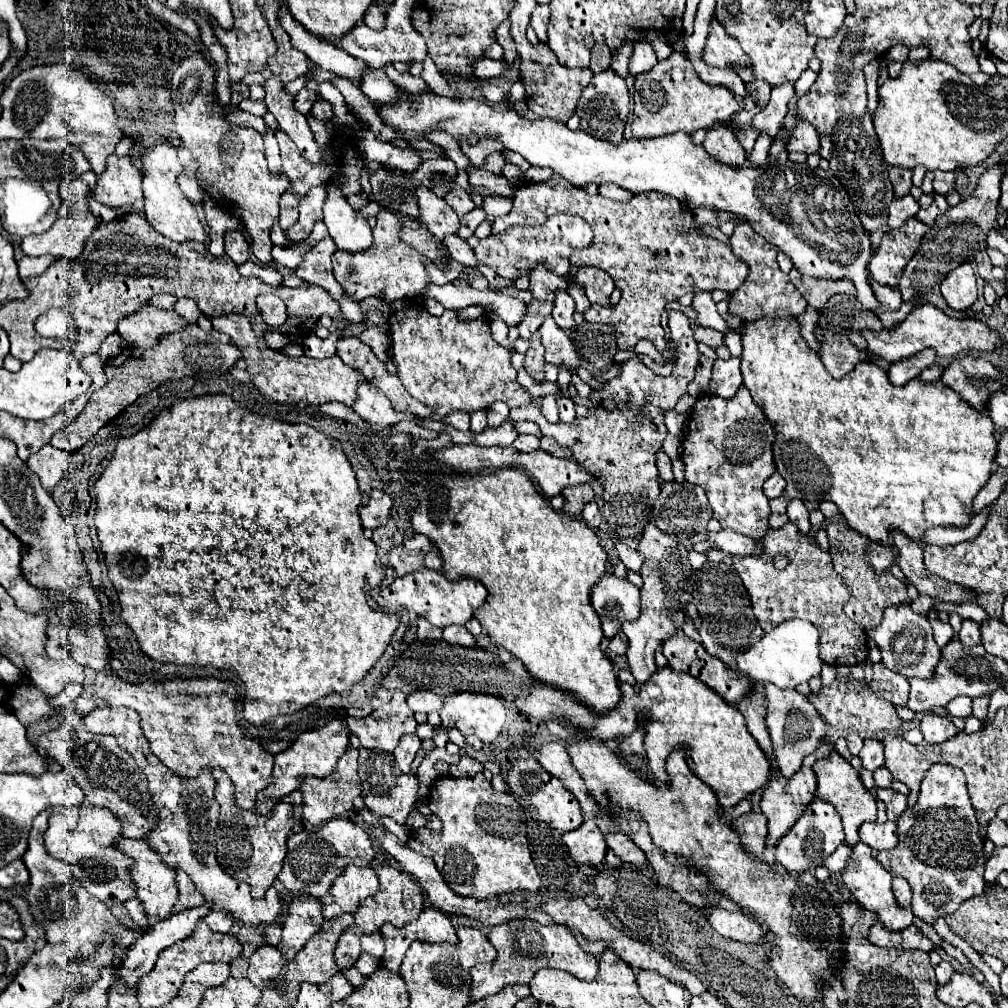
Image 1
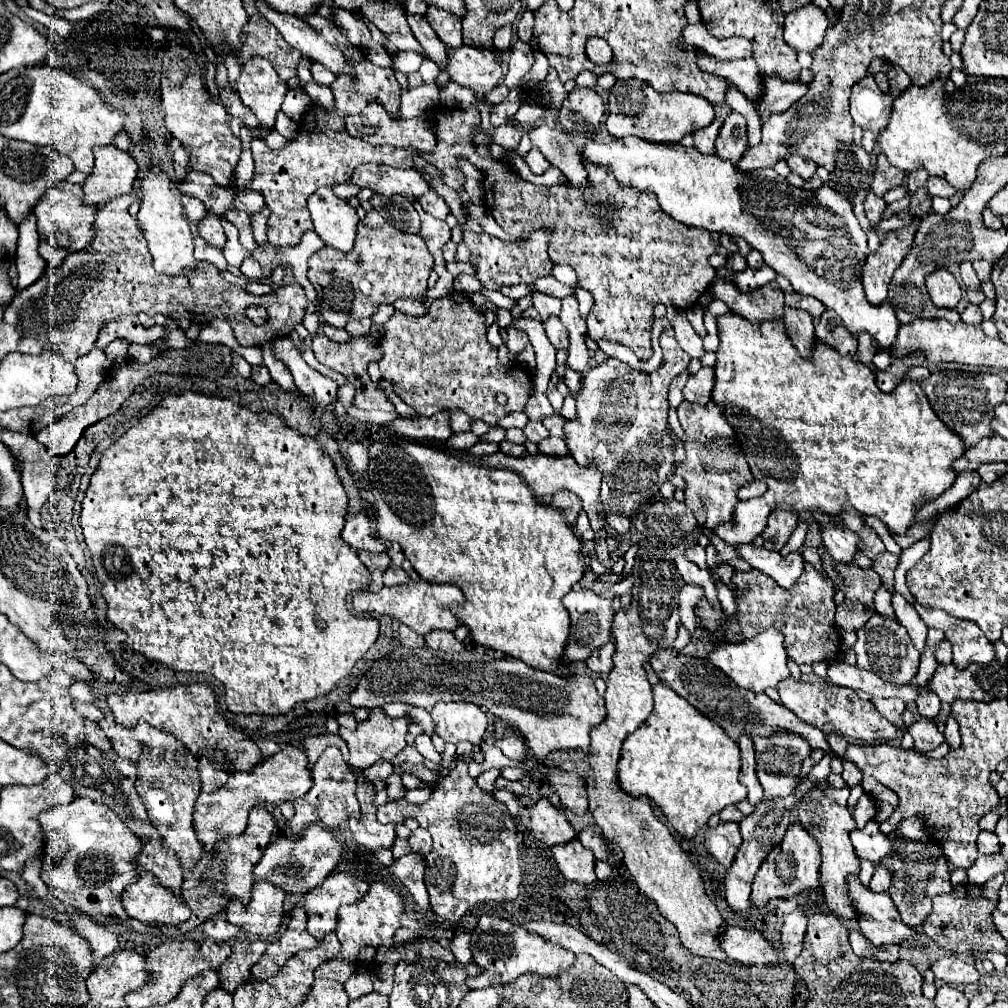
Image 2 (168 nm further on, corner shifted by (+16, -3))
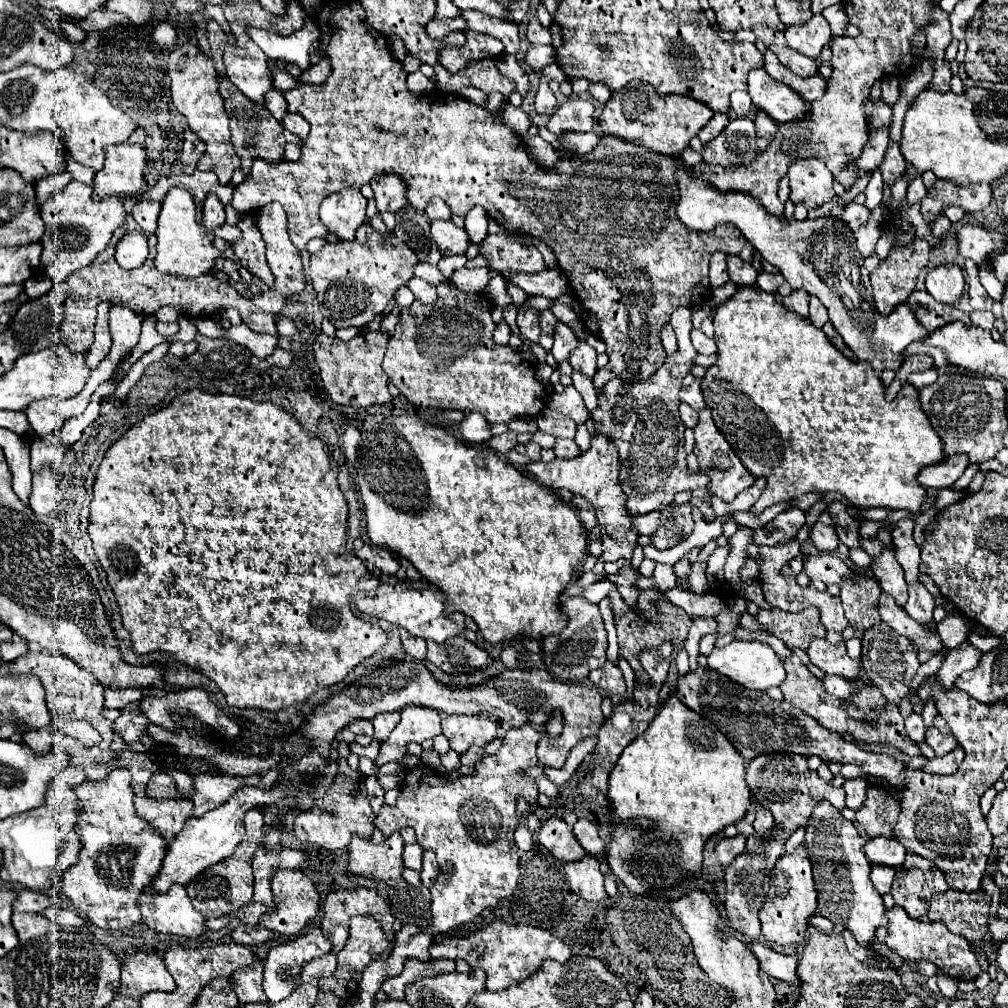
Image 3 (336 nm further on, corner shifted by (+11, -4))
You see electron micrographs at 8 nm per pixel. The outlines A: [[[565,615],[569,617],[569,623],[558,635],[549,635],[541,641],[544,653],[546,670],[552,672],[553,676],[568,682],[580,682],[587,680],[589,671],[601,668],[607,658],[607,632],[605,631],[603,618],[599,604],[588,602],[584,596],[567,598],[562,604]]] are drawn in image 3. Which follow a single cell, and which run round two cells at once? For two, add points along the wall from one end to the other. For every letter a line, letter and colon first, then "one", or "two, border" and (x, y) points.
A: one

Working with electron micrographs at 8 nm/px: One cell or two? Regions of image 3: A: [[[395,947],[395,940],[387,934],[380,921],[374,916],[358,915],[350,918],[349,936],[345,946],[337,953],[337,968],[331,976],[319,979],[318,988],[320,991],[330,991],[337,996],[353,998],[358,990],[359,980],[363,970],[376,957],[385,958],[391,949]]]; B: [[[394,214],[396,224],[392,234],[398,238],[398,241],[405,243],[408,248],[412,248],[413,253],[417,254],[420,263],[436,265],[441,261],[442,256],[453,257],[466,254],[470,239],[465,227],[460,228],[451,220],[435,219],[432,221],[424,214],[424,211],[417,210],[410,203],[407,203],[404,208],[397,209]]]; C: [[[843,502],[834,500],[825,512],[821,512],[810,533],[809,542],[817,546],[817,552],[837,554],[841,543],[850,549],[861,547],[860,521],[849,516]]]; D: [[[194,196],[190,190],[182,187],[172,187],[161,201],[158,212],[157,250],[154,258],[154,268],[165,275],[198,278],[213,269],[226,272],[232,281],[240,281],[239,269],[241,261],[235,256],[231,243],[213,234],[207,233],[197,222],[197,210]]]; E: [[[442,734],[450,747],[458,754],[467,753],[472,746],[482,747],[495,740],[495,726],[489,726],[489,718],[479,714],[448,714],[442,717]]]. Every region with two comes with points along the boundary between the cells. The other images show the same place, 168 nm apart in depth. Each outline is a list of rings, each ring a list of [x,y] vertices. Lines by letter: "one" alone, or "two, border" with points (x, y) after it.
A: one
B: two, border (431, 220), (429, 222), (430, 239), (442, 255)
C: two, border (825, 511), (831, 516), (836, 536), (842, 542)
D: two, border (213, 237), (211, 239), (212, 245), (219, 252), (219, 255), (213, 262), (214, 268)
E: one

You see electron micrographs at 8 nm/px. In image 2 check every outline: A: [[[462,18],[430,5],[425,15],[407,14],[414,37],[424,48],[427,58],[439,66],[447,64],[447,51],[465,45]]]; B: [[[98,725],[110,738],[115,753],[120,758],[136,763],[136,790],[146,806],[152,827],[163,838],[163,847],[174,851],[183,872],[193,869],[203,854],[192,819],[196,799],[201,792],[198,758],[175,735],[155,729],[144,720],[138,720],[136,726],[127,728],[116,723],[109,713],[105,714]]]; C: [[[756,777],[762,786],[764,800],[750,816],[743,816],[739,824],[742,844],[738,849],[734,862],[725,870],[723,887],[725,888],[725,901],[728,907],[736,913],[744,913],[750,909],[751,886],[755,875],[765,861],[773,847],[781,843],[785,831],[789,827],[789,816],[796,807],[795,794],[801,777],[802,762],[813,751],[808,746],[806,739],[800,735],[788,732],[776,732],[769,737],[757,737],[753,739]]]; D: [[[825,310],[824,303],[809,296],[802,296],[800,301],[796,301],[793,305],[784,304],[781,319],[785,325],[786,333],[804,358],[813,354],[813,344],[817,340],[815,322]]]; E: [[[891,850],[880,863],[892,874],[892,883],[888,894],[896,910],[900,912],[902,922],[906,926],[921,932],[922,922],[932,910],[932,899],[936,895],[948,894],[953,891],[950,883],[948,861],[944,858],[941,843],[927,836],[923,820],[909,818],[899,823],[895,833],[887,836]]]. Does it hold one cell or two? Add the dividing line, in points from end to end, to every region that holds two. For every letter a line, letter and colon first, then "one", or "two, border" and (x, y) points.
A: two, border (425, 15), (429, 25), (447, 50)
B: one
C: two, border (793, 793), (784, 797), (764, 799)
D: two, border (791, 305), (802, 308), (815, 320)
E: one

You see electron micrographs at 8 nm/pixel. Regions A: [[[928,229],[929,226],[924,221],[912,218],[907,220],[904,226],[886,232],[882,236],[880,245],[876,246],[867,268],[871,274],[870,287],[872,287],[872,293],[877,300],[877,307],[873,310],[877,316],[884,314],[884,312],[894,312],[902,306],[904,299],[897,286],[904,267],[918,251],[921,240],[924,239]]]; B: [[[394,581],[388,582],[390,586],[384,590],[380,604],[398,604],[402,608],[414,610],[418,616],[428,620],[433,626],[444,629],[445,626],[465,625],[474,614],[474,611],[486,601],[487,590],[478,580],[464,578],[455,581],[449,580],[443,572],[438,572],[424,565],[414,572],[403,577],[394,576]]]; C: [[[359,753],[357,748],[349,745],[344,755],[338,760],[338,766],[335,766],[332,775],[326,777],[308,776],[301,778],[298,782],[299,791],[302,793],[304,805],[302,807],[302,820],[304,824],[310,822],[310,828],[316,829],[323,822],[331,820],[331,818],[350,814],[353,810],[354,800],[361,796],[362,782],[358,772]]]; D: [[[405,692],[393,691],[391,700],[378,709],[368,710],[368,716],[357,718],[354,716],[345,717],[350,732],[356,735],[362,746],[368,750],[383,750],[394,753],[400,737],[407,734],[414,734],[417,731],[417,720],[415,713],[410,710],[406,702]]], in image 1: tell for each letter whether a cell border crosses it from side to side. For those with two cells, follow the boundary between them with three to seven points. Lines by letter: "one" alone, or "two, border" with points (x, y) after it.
A: two, border (871, 279), (873, 278), (880, 284), (897, 287)
B: one
C: one
D: one

